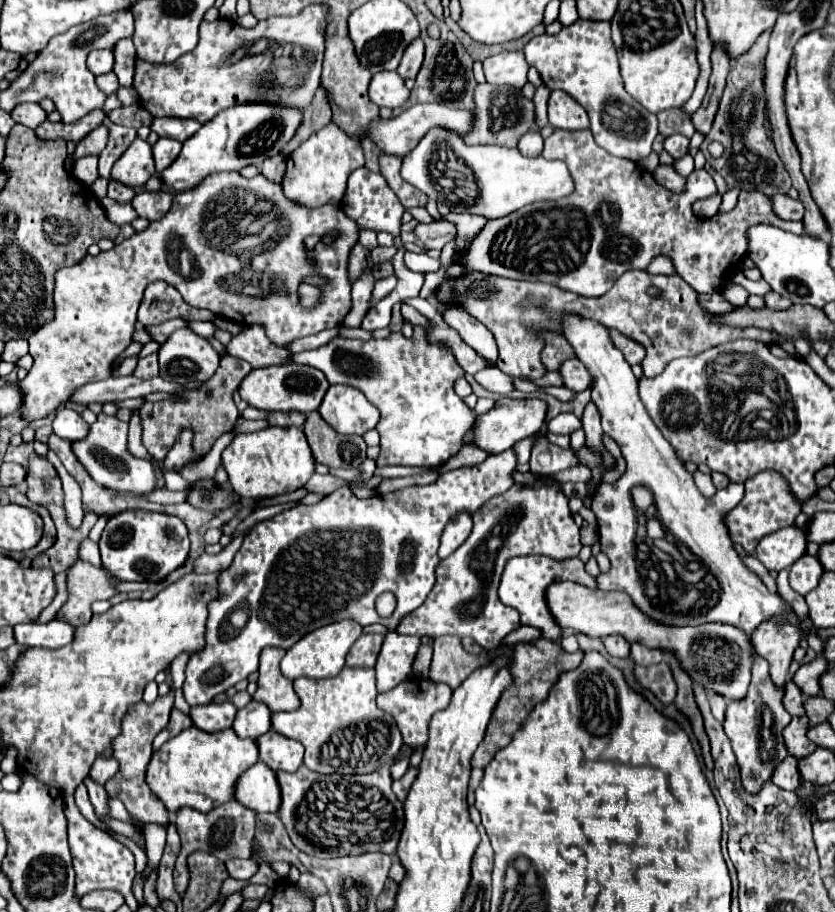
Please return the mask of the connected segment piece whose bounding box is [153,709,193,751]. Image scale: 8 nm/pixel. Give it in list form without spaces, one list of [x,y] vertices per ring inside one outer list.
[[[173,709],[173,711],[171,711],[171,721],[169,721],[169,725],[155,737],[155,741],[153,741],[153,749],[157,751],[165,741],[169,741],[171,737],[179,735],[183,729],[187,729],[187,727],[191,727],[191,725],[193,725],[193,721],[191,721],[189,715],[181,713],[179,709]]]

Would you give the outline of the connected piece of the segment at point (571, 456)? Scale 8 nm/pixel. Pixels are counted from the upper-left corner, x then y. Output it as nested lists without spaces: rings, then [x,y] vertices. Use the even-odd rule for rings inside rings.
[[[547,437],[537,439],[537,443],[531,451],[531,473],[555,475],[555,473],[575,467],[575,465],[579,465],[579,459],[575,459],[575,451],[551,445],[547,441]]]

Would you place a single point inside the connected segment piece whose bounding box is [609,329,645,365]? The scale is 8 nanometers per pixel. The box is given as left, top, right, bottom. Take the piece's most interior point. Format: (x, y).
(633, 352)

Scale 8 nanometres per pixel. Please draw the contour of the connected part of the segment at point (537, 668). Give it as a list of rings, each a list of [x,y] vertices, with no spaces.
[[[543,637],[535,639],[535,643],[517,643],[513,647],[513,655],[511,655],[513,683],[499,697],[499,703],[497,703],[497,707],[493,711],[493,717],[491,717],[491,723],[487,727],[487,735],[485,735],[483,743],[477,747],[471,765],[485,769],[491,763],[491,759],[495,757],[495,753],[501,747],[505,747],[507,743],[511,743],[515,731],[521,729],[523,721],[529,717],[529,713],[535,709],[535,705],[549,697],[549,691],[557,683],[559,675],[567,673],[567,671],[573,671],[575,667],[579,667],[581,661],[583,661],[583,653],[581,651],[567,653],[567,651],[561,649],[559,643],[547,641]]]

